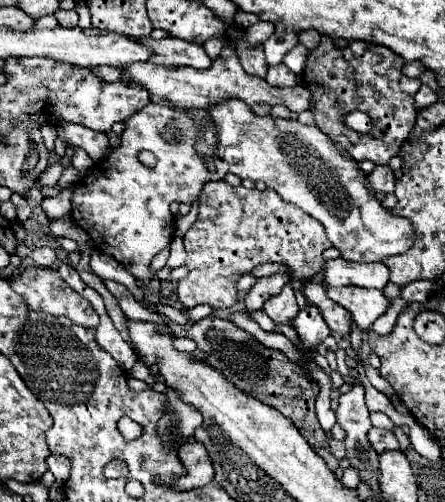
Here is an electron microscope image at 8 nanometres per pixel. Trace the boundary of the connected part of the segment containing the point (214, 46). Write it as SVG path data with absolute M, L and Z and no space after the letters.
M214 36L214 38L206 40L206 42L204 42L204 50L206 50L206 54L214 60L214 58L220 54L220 50L222 50L222 38L220 38L220 36Z

